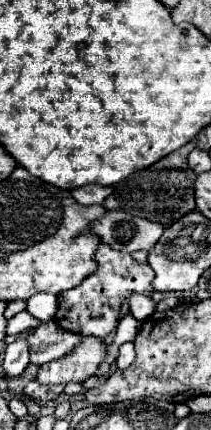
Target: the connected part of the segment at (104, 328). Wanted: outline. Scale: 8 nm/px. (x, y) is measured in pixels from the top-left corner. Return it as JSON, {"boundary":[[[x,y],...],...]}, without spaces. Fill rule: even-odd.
{"boundary":[[[100,244],[95,260],[99,263],[99,269],[87,277],[81,285],[65,291],[63,295],[59,293],[59,309],[55,313],[55,321],[59,327],[79,333],[79,335],[97,335],[97,337],[107,337],[119,323],[119,311],[121,311],[121,301],[125,299],[127,291],[139,291],[145,295],[151,295],[151,267],[147,263],[137,263],[133,257],[123,251],[117,251],[107,244]]]}

